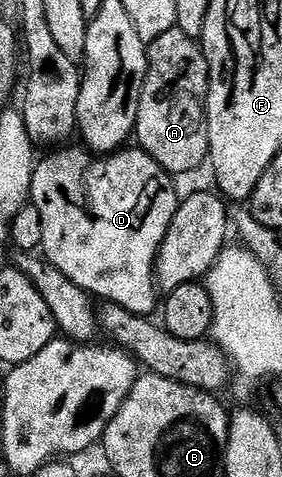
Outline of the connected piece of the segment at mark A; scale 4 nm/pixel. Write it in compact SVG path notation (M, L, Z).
M178 26L150 41L147 73L139 99L133 133L138 147L150 154L166 172L191 172L204 167L207 146L207 87L211 81L203 49Z

